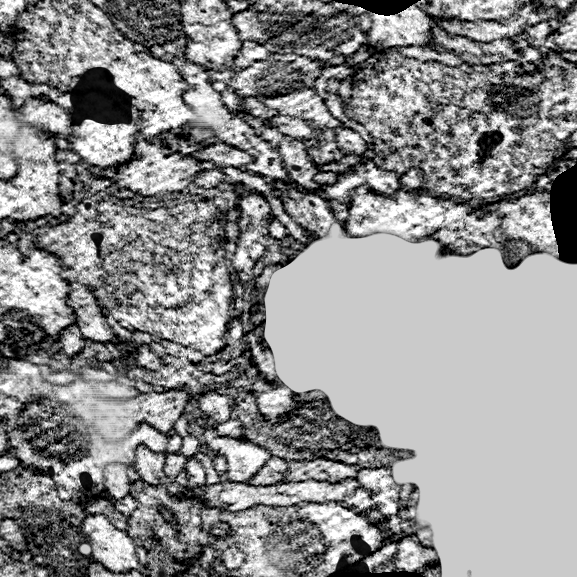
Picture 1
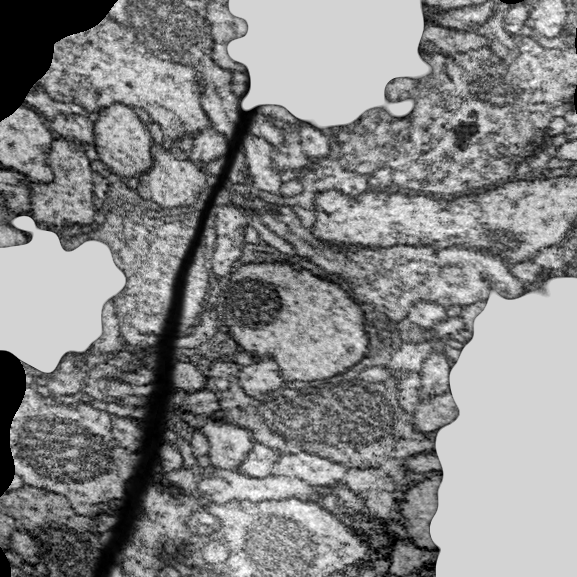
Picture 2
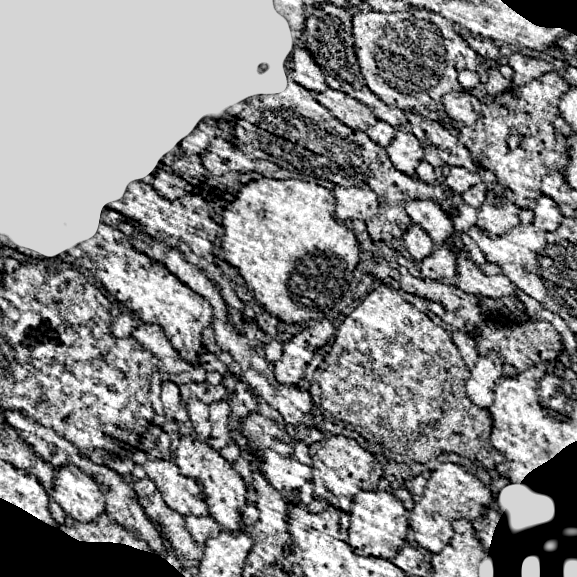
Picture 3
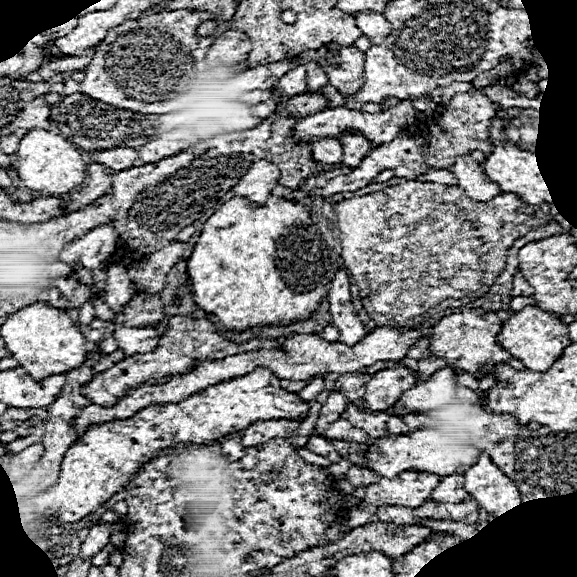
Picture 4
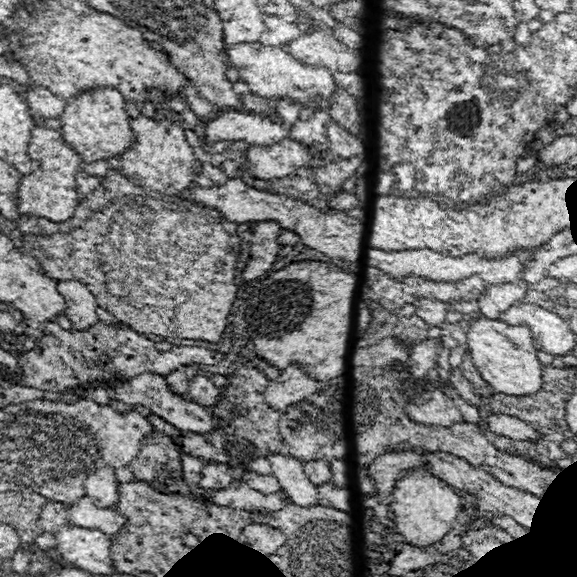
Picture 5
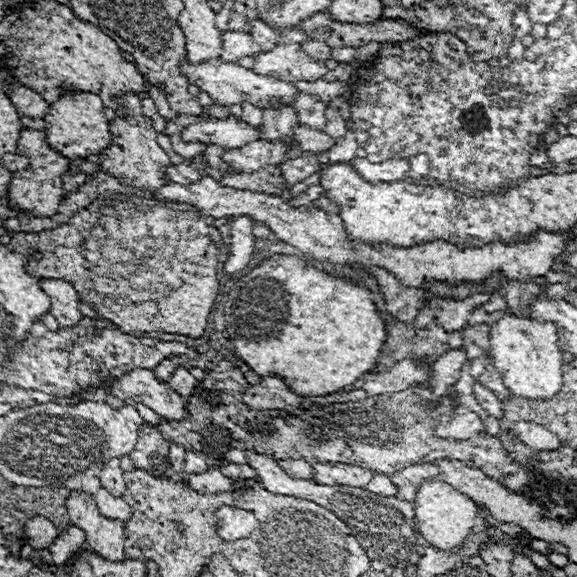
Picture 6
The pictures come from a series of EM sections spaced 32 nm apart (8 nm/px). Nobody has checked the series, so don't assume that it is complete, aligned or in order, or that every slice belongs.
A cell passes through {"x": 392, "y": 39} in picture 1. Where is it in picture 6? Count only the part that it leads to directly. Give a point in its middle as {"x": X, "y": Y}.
{"x": 355, "y": 3}

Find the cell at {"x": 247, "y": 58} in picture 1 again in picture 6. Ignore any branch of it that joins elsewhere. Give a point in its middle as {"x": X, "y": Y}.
{"x": 236, "y": 45}

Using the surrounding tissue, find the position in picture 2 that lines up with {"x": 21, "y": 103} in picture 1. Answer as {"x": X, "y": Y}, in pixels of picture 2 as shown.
{"x": 51, "y": 118}

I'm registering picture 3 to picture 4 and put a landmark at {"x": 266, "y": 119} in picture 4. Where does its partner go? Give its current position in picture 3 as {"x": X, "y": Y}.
{"x": 414, "y": 176}

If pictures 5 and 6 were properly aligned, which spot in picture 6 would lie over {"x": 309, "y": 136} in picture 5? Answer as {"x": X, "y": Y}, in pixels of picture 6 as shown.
{"x": 275, "y": 137}

